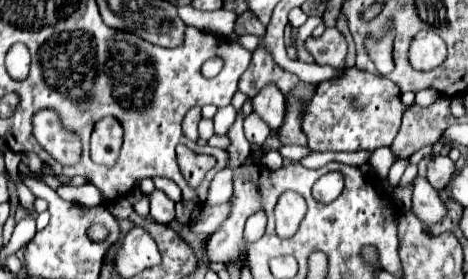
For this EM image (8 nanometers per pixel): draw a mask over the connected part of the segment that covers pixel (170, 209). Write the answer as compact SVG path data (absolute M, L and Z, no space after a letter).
M154 189L150 193L150 215L154 217L154 221L170 225L172 221L176 221L176 203L172 199L168 199L166 195L162 195L162 191Z

